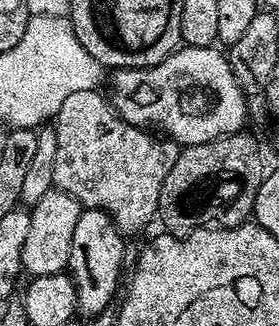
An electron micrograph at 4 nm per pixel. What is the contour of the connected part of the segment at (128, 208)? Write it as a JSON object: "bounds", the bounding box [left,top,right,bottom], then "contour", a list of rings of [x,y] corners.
{"bounds":[53,86,181,232],"contour":[[[80,86],[77,94],[69,94],[61,102],[61,110],[53,117],[53,127],[57,134],[57,158],[53,162],[54,187],[69,194],[83,208],[99,208],[111,215],[111,221],[120,232],[139,232],[152,219],[156,219],[161,198],[161,186],[173,170],[181,151],[180,145],[170,138],[152,134],[148,129],[125,122],[111,106],[110,99],[91,88]]]}

